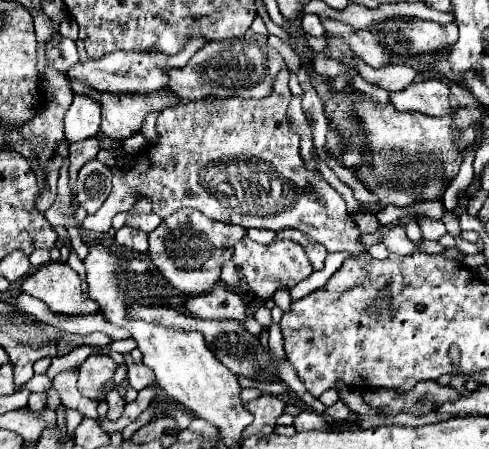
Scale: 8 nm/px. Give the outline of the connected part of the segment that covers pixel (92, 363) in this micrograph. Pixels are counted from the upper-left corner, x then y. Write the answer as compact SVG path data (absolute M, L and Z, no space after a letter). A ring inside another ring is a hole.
M90 355L78 369L80 385L78 391L86 397L98 397L102 385L114 379L116 363L108 355Z

